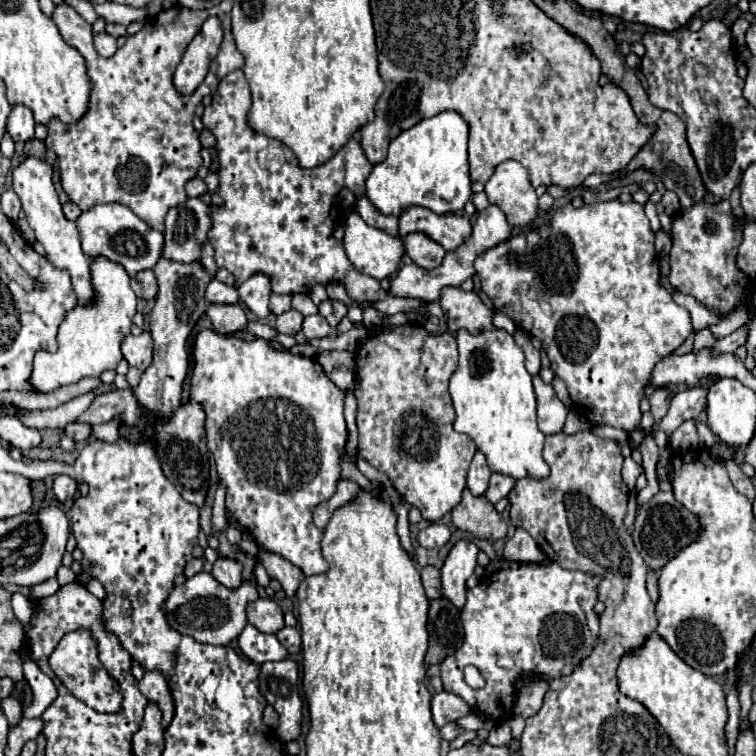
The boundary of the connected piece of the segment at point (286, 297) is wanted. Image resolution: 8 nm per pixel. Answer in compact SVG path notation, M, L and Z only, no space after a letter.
M272 294L270 296L270 310L274 314L282 314L282 312L290 310L292 308L290 304L292 304L292 296L290 294Z

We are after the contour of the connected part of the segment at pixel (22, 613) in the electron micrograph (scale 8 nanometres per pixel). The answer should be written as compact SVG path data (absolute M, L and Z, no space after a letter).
M16 592L14 596L12 596L12 608L14 608L14 616L20 620L20 624L26 628L26 626L30 626L30 620L32 620L32 616L34 616L34 606L32 606L32 602L26 598L26 596L22 596L20 592Z

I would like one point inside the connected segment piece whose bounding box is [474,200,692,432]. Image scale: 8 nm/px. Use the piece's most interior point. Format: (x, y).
(596, 266)

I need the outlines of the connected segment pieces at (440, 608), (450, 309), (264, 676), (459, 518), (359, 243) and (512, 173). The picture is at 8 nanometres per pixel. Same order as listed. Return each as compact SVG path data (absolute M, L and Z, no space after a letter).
M446 598L430 602L428 612L428 632L430 648L426 654L426 664L440 664L446 656L452 656L462 646L462 622L460 610L456 610Z
M444 288L440 294L440 306L444 322L450 334L466 328L470 334L492 330L492 310L476 296L476 292L464 292L462 288Z
M294 660L266 662L260 668L260 692L280 716L280 740L298 740L302 734L302 700L298 694L298 666Z
M464 490L462 502L450 512L456 528L472 534L480 540L500 540L506 536L506 522L496 512L494 504L490 504L484 496L472 496L470 490Z
M350 212L350 216L346 218L346 224L344 224L344 250L346 250L348 260L352 262L352 266L358 272L372 276L376 280L382 280L382 278L392 276L398 270L398 262L404 254L404 244L400 238L394 240L394 236L386 236L386 232L382 232L378 228L370 228L358 216L358 212Z
M514 160L496 166L492 178L486 182L486 194L492 204L502 208L510 224L516 228L526 226L536 218L538 196L530 184L530 174Z

